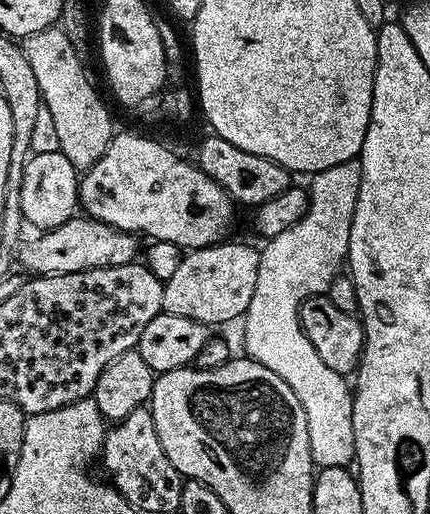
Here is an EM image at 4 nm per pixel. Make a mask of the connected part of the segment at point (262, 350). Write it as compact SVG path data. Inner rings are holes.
M352 158L316 173L311 181L309 209L305 215L290 227L290 231L267 238L260 249L258 283L254 283L250 307L242 318L243 352L253 361L262 363L262 367L274 371L274 375L296 394L306 413L313 464L317 468L347 468L356 454L351 384L343 374L329 369L299 324L300 304L308 297L327 294L330 283L345 264L350 223L360 194L361 165L357 158ZM276 325L288 326L281 333L272 333Z

